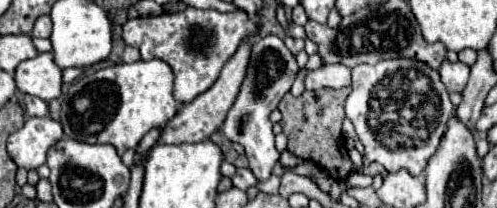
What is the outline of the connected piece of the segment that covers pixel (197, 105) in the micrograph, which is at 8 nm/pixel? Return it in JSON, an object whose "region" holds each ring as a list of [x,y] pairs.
{"region":[[[251,37],[245,39],[245,41],[241,43],[241,47],[237,49],[237,53],[225,63],[225,67],[223,67],[219,79],[217,79],[205,93],[201,93],[201,95],[195,97],[193,101],[185,103],[185,105],[177,111],[177,115],[175,115],[171,121],[167,121],[167,123],[163,125],[161,137],[157,139],[159,145],[201,143],[201,141],[209,139],[211,133],[215,133],[215,131],[221,127],[221,123],[223,123],[225,117],[227,117],[229,107],[233,105],[233,101],[235,101],[237,93],[239,93],[241,81],[243,81],[243,77],[245,77],[245,69],[247,69],[247,63],[249,63],[249,49],[251,49]]]}

